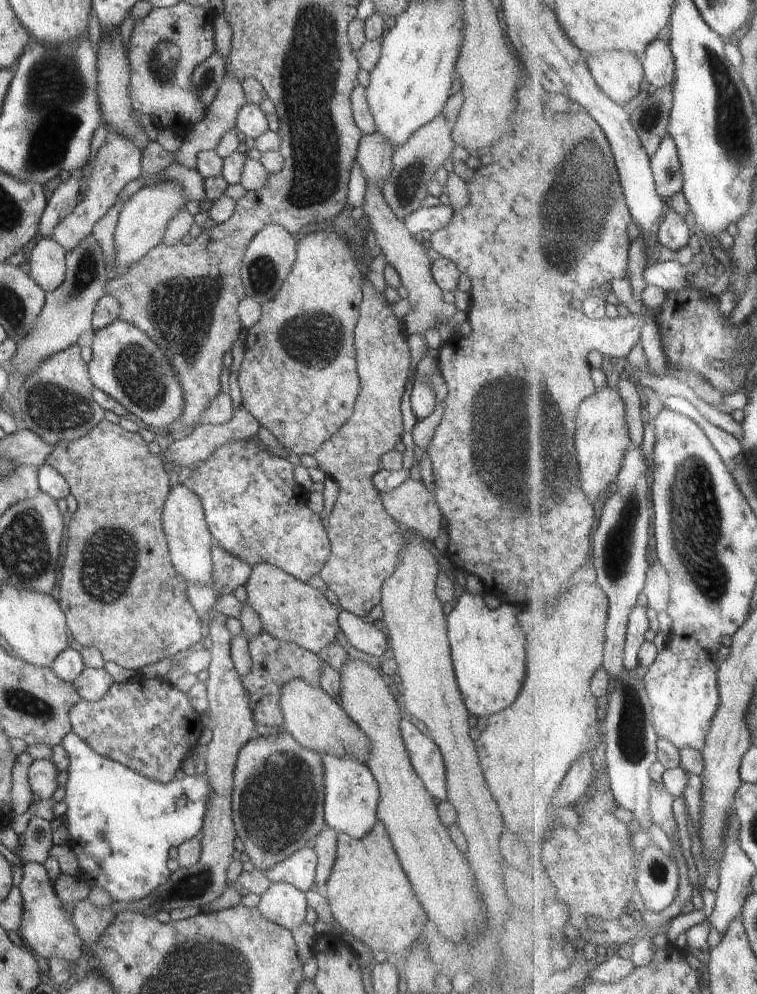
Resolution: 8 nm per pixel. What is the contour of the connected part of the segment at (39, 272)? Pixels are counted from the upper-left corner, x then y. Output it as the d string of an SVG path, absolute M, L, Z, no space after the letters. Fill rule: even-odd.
M52 238L38 240L30 252L28 276L36 281L45 294L54 292L64 282L67 269L65 252Z

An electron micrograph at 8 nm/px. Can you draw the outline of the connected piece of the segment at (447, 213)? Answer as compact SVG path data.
M450 205L439 206L421 206L417 211L414 211L410 216L407 216L403 222L408 228L408 232L414 236L418 232L436 232L446 228L452 220L453 212Z

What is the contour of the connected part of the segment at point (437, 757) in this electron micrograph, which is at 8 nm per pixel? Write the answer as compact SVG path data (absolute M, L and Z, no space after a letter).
M406 715L402 717L398 726L414 772L418 774L418 778L433 798L448 801L445 764L438 745L410 723Z

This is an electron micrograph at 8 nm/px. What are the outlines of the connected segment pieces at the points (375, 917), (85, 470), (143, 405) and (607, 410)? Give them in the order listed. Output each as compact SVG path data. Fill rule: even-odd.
M380 820L360 840L338 833L332 872L320 891L328 900L335 922L346 932L363 941L371 950L382 950L396 960L422 938L429 921L412 892L412 884L402 870L388 832ZM370 894L374 898L370 898Z
M103 419L86 434L76 440L62 440L53 446L50 456L46 458L45 464L55 468L62 478L66 479L70 492L74 498L78 498L78 510L72 514L70 525L68 526L68 542L66 543L66 556L62 558L64 566L62 566L62 578L58 580L60 592L58 604L62 608L66 616L68 632L71 633L76 642L80 642L83 648L96 648L102 654L105 662L110 660L122 666L122 668L130 668L130 670L139 671L144 666L152 666L161 660L166 660L182 650L188 650L194 646L196 642L200 642L205 637L205 630L201 618L198 617L194 606L188 600L186 595L185 579L176 572L176 568L172 566L170 560L169 548L167 546L166 537L162 528L162 513L164 502L174 480L166 473L164 469L164 461L158 455L153 455L148 449L148 443L142 439L140 433L133 433L120 427L119 424L112 423L107 419Z
M116 319L110 326L94 332L91 348L92 359L87 364L87 369L94 387L103 390L108 396L123 405L128 412L138 416L144 422L144 426L148 424L148 426L160 428L160 430L173 428L175 421L180 418L184 410L184 392L182 392L178 376L174 374L174 368L172 368L170 360L166 358L166 354L140 328Z
M608 385L583 403L577 432L577 452L582 470L582 489L590 501L595 501L604 490L615 488L624 468L624 458L633 446L628 429L626 404L617 387Z

